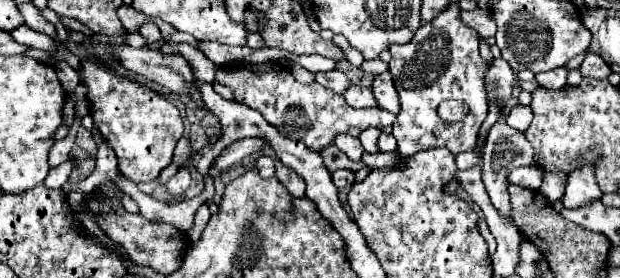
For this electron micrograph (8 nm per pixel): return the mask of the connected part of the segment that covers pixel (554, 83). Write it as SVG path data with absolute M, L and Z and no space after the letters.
M560 67L560 69L546 71L546 73L538 73L536 81L546 89L562 89L566 85L566 75L568 75L568 71L564 67Z

